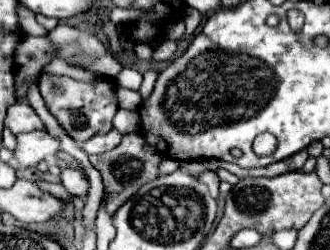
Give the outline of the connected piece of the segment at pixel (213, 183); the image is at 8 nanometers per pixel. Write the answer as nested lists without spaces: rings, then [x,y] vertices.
[[[205,171],[205,173],[199,175],[199,179],[205,181],[205,185],[209,187],[209,191],[211,191],[213,197],[219,197],[219,177],[217,177],[215,171]]]

